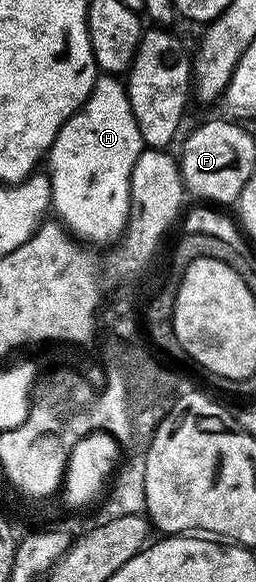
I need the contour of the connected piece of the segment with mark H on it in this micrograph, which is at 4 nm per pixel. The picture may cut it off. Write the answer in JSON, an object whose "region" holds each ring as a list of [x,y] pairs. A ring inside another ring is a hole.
{"region":[[[99,76],[95,78],[94,87],[89,96],[87,96],[86,103],[62,125],[60,132],[56,136],[56,140],[50,145],[50,153],[48,155],[48,163],[50,162],[48,173],[50,176],[50,187],[52,188],[52,196],[50,197],[52,210],[53,213],[58,213],[55,214],[57,221],[61,222],[75,239],[81,240],[86,244],[95,242],[98,246],[104,245],[105,242],[114,244],[121,239],[122,232],[126,229],[126,221],[130,218],[130,177],[134,171],[136,160],[141,156],[143,149],[144,143],[140,136],[140,128],[136,124],[136,116],[132,112],[132,104],[126,95],[126,87],[123,79],[118,76]]]}

